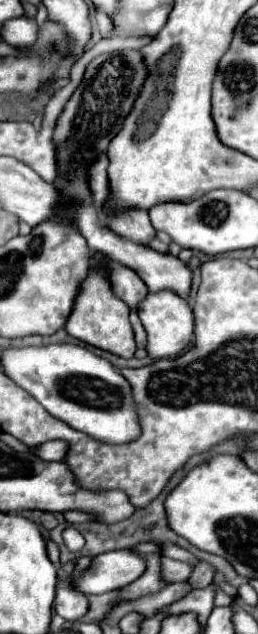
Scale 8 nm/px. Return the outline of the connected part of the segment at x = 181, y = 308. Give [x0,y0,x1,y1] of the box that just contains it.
[138,291,194,359]

